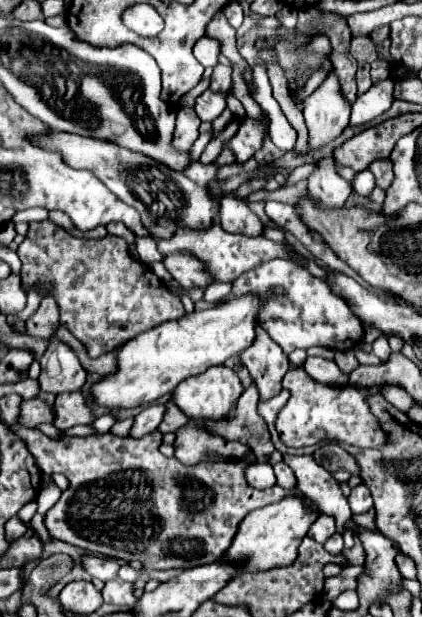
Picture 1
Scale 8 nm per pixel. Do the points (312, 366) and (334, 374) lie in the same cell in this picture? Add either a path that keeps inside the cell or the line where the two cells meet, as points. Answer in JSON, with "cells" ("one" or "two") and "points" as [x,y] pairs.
{"cells":"one","points":[[323,374]]}

